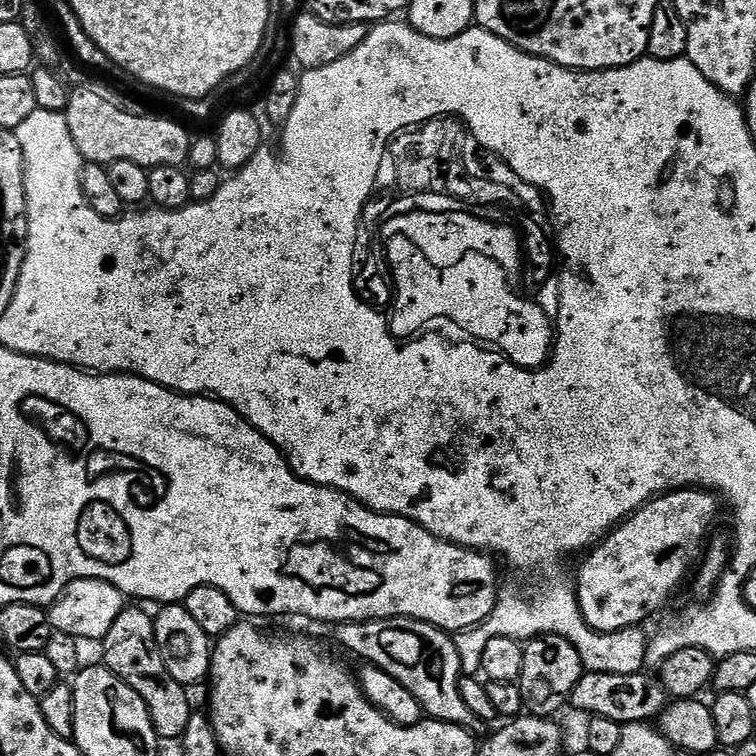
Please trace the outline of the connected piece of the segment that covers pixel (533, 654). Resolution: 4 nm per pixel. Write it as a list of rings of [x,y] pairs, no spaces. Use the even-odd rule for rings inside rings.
[[[538,636],[527,641],[524,644],[522,674],[518,681],[525,709],[533,716],[555,717],[555,712],[571,701],[574,686],[578,686],[584,673],[584,663],[578,650],[566,638]]]

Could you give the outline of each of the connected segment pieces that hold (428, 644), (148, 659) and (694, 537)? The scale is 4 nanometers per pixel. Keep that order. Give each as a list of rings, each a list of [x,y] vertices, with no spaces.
[[[395,616],[392,619],[372,619],[348,621],[335,627],[337,642],[344,646],[354,655],[364,659],[365,663],[375,668],[380,668],[384,673],[390,674],[396,681],[400,682],[420,702],[421,711],[431,719],[467,728],[473,734],[485,731],[485,724],[466,707],[462,702],[460,693],[460,659],[456,649],[455,639],[444,629],[434,627],[433,624],[422,622],[418,619],[410,619],[405,616]]]
[[[128,606],[122,614],[118,614],[118,622],[110,626],[110,634],[106,634],[102,641],[102,664],[115,676],[122,678],[130,690],[140,695],[142,702],[146,702],[150,722],[161,741],[179,741],[186,734],[186,726],[190,726],[194,705],[188,701],[189,689],[170,678],[170,670],[166,670],[166,662],[162,662],[162,654],[158,650],[156,621],[140,608],[143,607]]]
[[[699,486],[679,488],[676,492],[666,492],[649,500],[617,528],[607,533],[604,539],[581,559],[585,560],[581,562],[576,576],[574,575],[576,597],[580,599],[580,609],[585,622],[595,632],[620,632],[623,628],[643,625],[643,620],[650,619],[675,594],[676,587],[687,576],[689,579],[690,573],[697,567],[706,541],[713,531],[712,523],[720,512],[719,503],[721,504],[721,501],[717,493]]]

